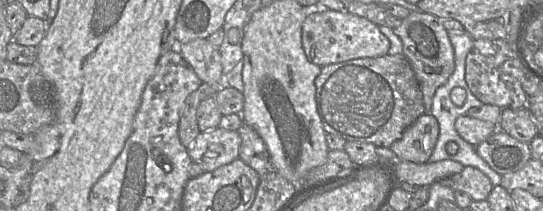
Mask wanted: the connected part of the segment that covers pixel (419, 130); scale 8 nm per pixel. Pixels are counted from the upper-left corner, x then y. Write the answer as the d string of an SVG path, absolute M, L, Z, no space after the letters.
M423 114L407 128L390 149L401 161L426 163L439 137L439 123L432 114Z

